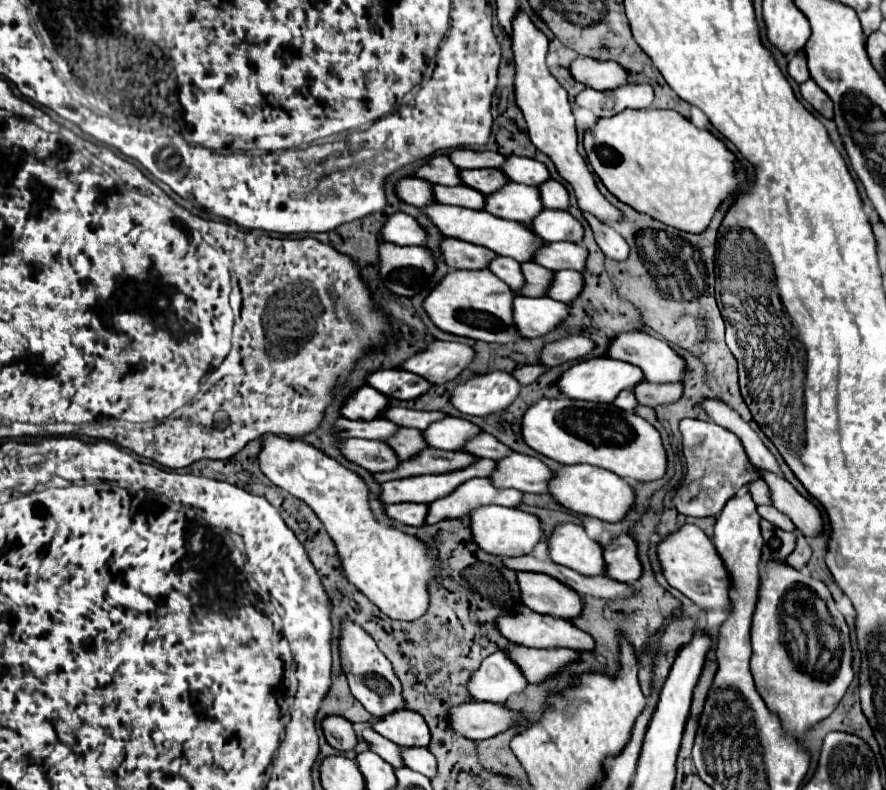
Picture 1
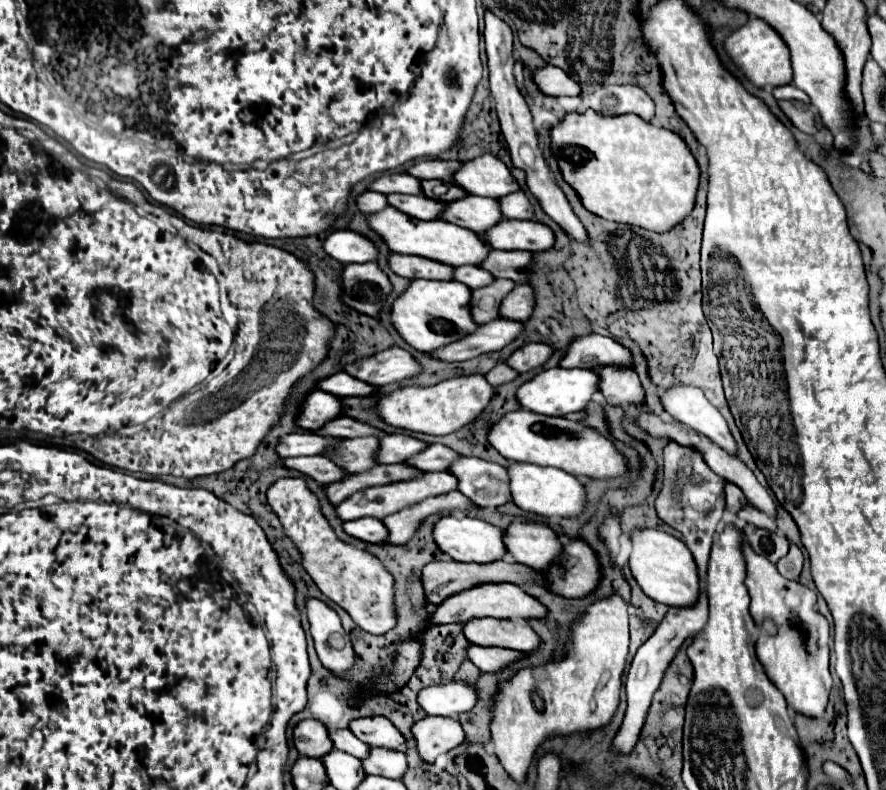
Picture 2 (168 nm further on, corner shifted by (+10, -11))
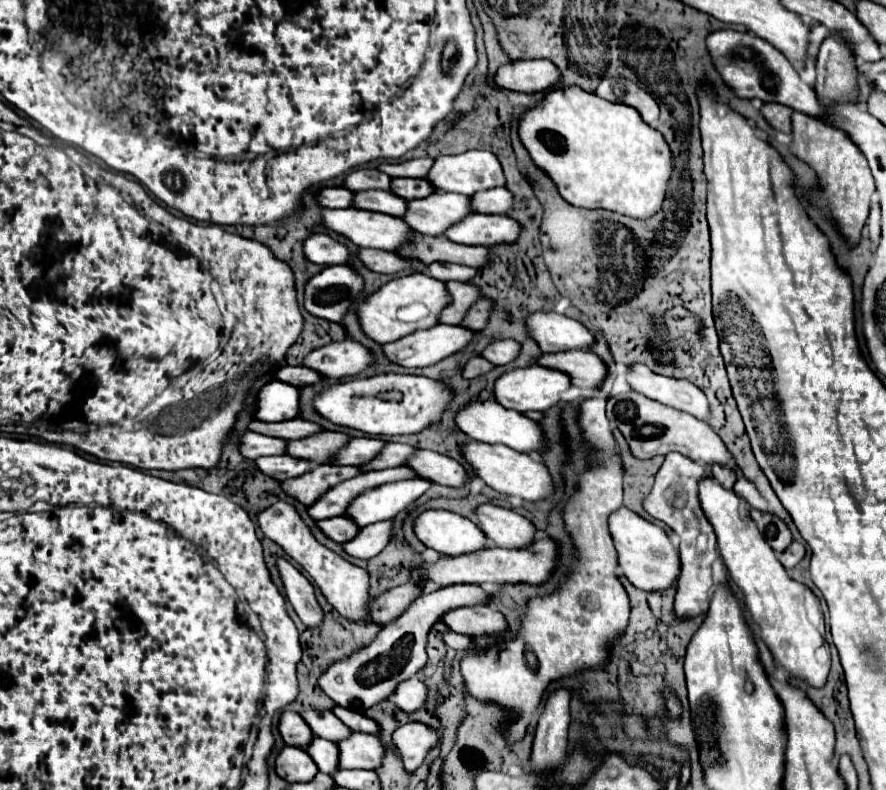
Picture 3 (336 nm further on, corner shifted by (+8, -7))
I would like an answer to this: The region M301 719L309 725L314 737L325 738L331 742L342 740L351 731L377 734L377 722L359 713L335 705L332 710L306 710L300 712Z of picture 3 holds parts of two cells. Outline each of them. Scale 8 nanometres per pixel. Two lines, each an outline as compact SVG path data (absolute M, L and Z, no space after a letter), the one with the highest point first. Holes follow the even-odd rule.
M337 705L330 711L337 716L337 719L341 720L346 727L349 727L351 731L366 732L368 734L377 734L379 731L377 722L370 720L364 713L342 708Z
M306 710L300 712L300 716L305 724L309 725L310 732L313 733L314 737L336 742L342 740L342 737L346 737L351 732L349 727L338 720L337 716L332 714L330 710Z

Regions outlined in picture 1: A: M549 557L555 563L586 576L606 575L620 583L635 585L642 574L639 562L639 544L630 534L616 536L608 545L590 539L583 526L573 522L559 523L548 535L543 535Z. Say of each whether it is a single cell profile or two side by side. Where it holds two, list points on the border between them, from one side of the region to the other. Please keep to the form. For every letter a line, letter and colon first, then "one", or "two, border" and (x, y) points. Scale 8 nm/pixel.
A: two, border (602, 546), (601, 553), (605, 574)

